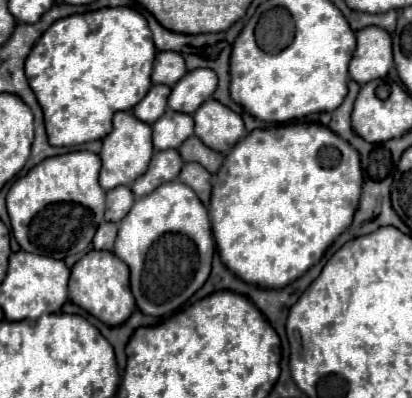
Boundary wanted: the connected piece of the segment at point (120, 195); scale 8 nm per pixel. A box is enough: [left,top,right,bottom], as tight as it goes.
[105,186,135,222]

